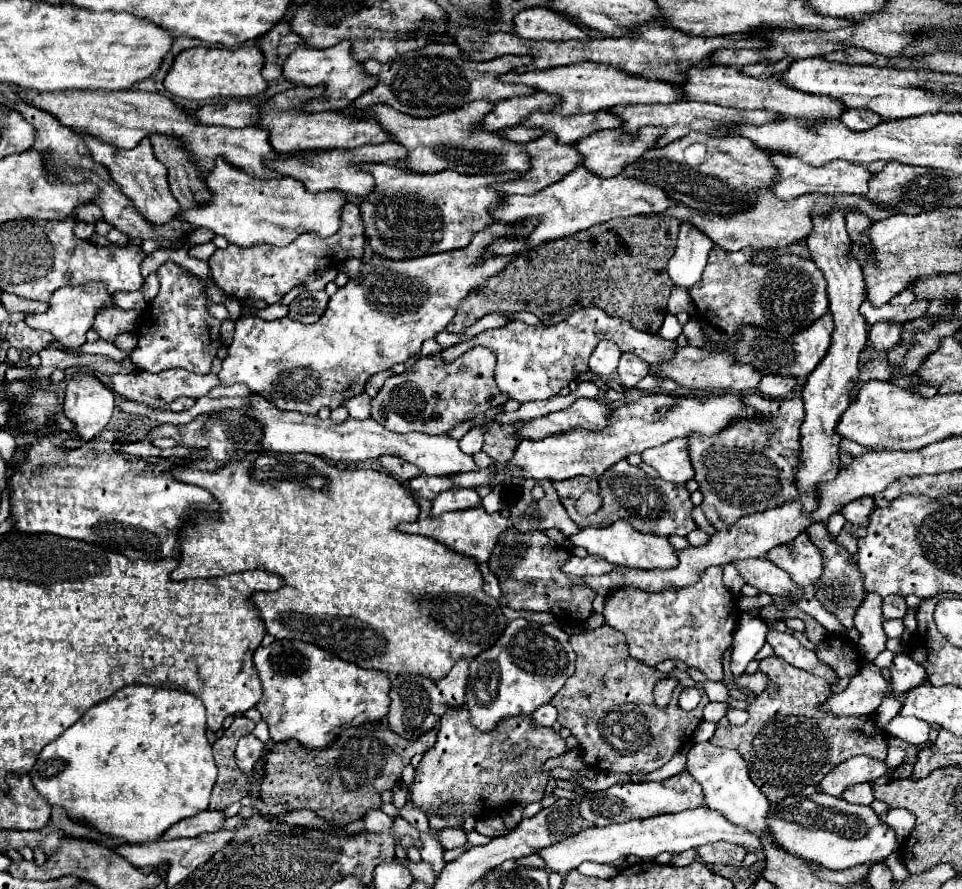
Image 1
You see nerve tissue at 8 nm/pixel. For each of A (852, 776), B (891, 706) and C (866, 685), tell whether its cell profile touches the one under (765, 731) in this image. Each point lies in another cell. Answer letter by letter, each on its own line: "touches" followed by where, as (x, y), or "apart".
A: touches (848, 759)
B: touches (878, 721)
C: touches (841, 714)

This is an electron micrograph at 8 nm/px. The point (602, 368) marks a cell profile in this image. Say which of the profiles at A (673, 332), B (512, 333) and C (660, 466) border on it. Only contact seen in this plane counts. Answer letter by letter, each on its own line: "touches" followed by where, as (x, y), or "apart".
A: apart
B: touches (597, 344)
C: apart

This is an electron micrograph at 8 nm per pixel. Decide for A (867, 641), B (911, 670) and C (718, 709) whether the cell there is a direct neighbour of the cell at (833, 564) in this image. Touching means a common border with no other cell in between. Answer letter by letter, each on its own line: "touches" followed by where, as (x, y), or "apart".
A: touches (856, 607)
B: apart
C: apart

